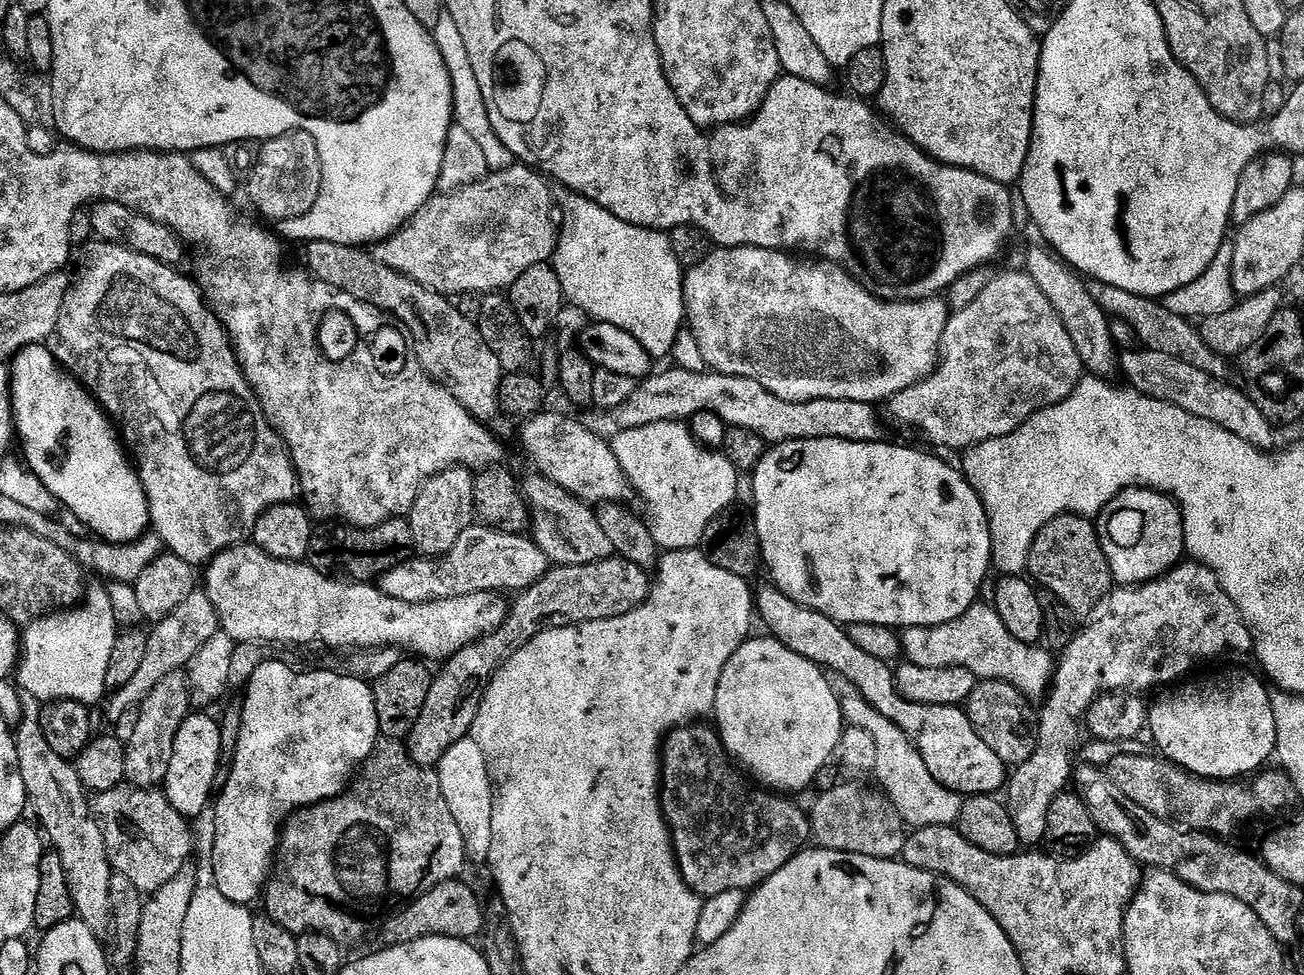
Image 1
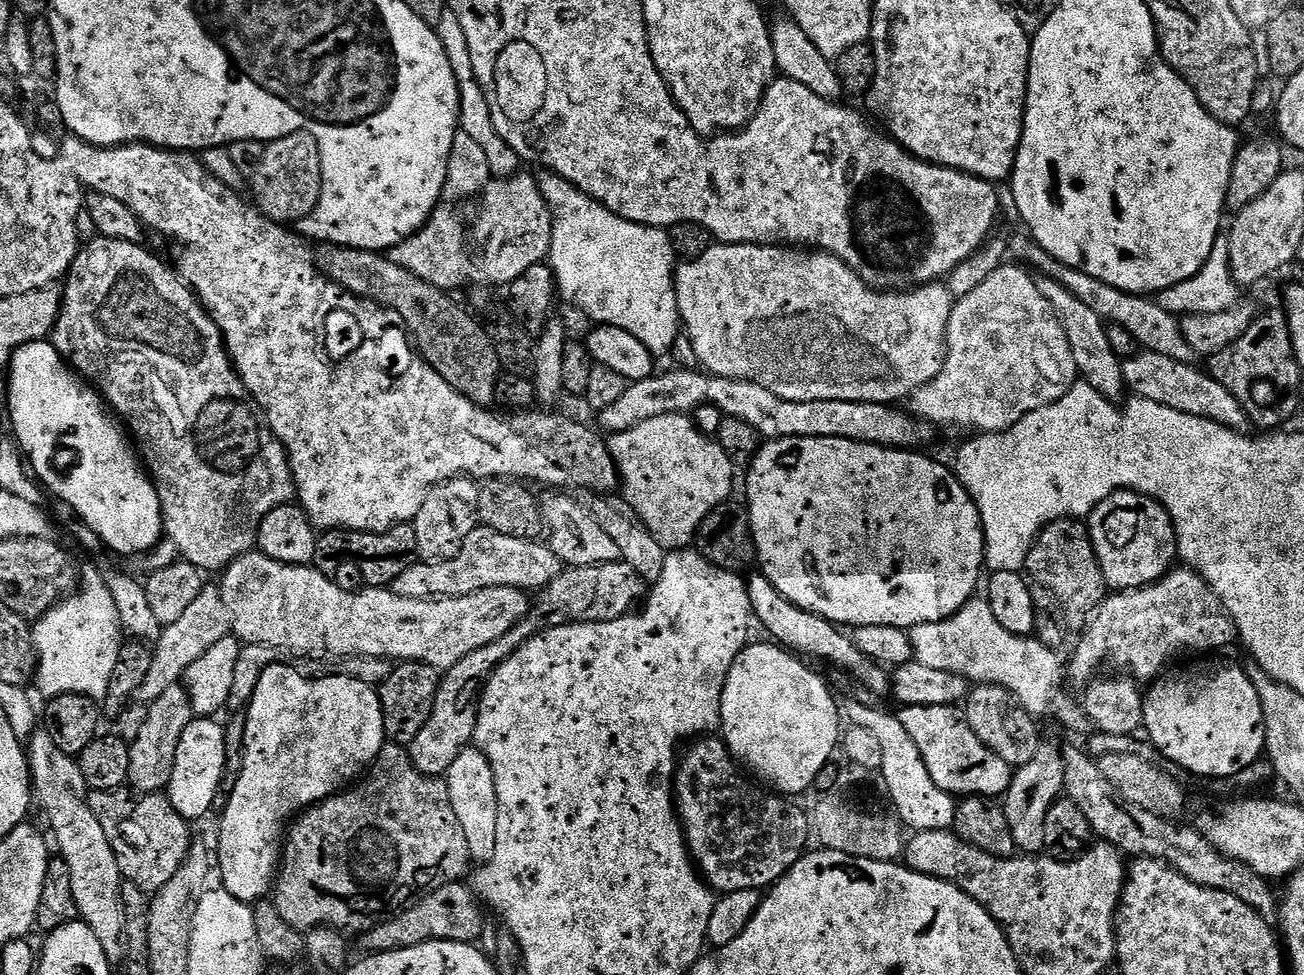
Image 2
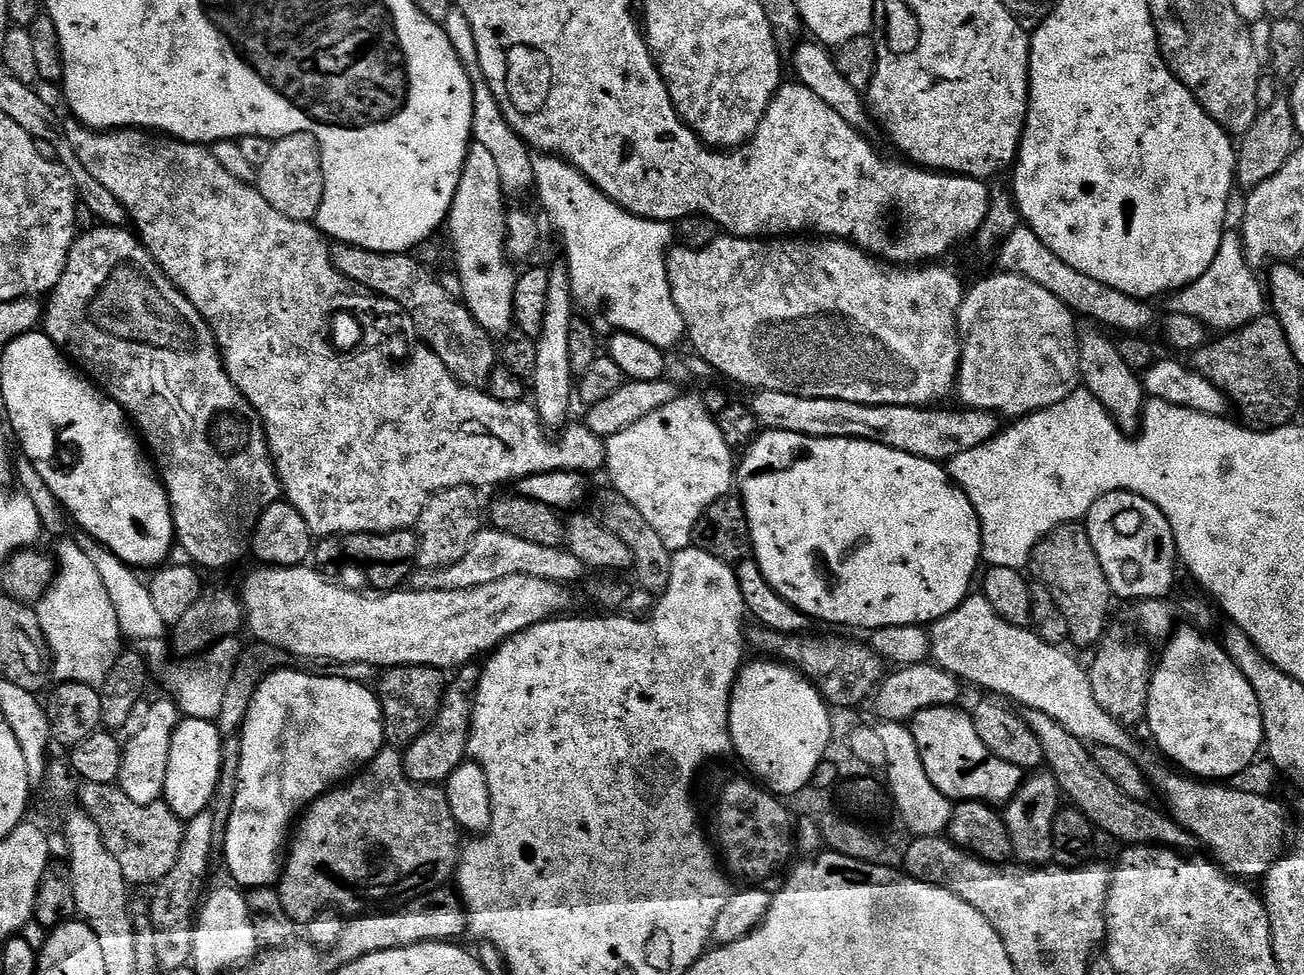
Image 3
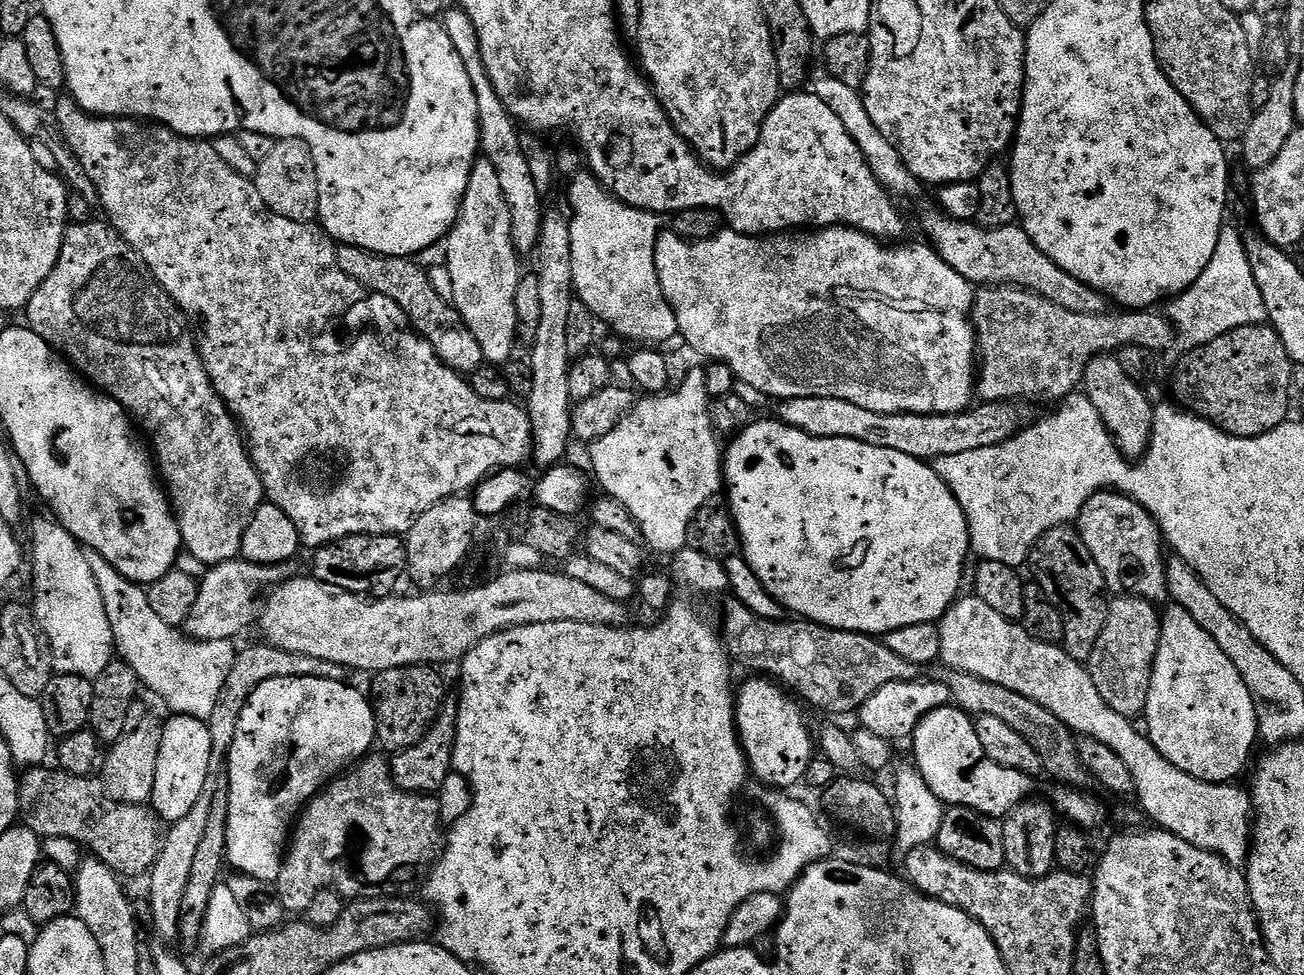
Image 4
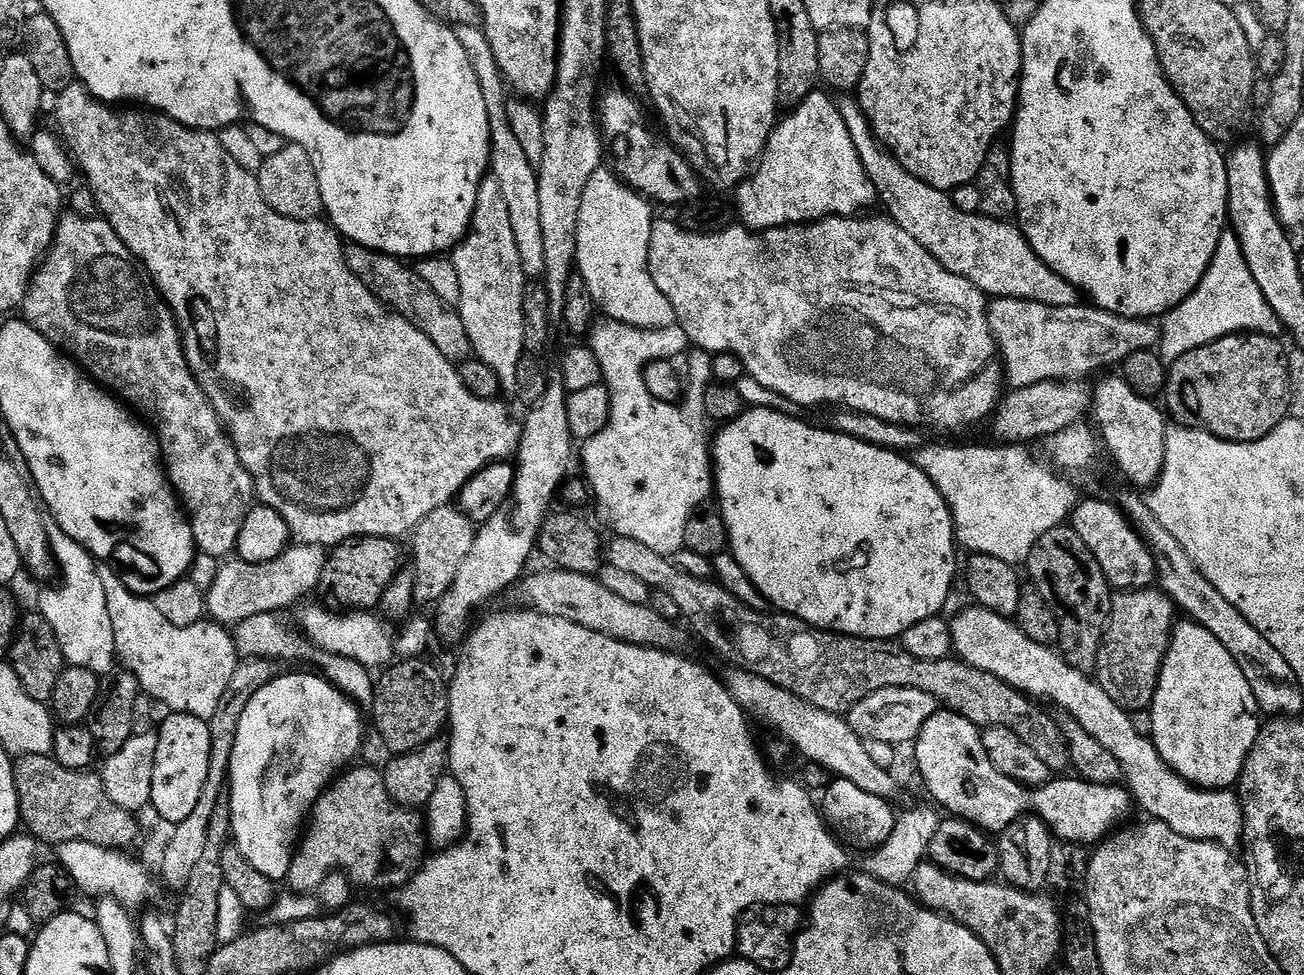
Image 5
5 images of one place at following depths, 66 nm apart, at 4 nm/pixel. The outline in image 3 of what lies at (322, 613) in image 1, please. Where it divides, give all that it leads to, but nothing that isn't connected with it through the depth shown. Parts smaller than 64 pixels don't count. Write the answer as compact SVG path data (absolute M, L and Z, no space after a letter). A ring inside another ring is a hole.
M256 566L256 569L244 580L244 585L238 591L238 599L242 609L242 620L258 639L264 644L269 644L272 648L281 648L284 652L289 652L292 656L305 656L308 660L333 660L336 666L349 664L350 662L366 662L369 669L387 670L389 668L400 668L404 664L421 664L431 668L441 670L459 670L471 665L472 660L479 652L483 654L491 653L499 644L503 644L514 634L526 630L535 624L541 624L543 620L551 620L559 617L568 608L569 589L562 584L555 584L542 578L530 578L529 576L511 576L510 578L498 578L498 582L486 582L486 586L474 586L470 590L442 590L441 592L418 592L415 590L388 590L383 594L372 594L376 596L359 596L356 592L351 592L348 588L339 588L336 584L331 584L328 580L323 580L314 569L309 566L299 567L271 567Z

